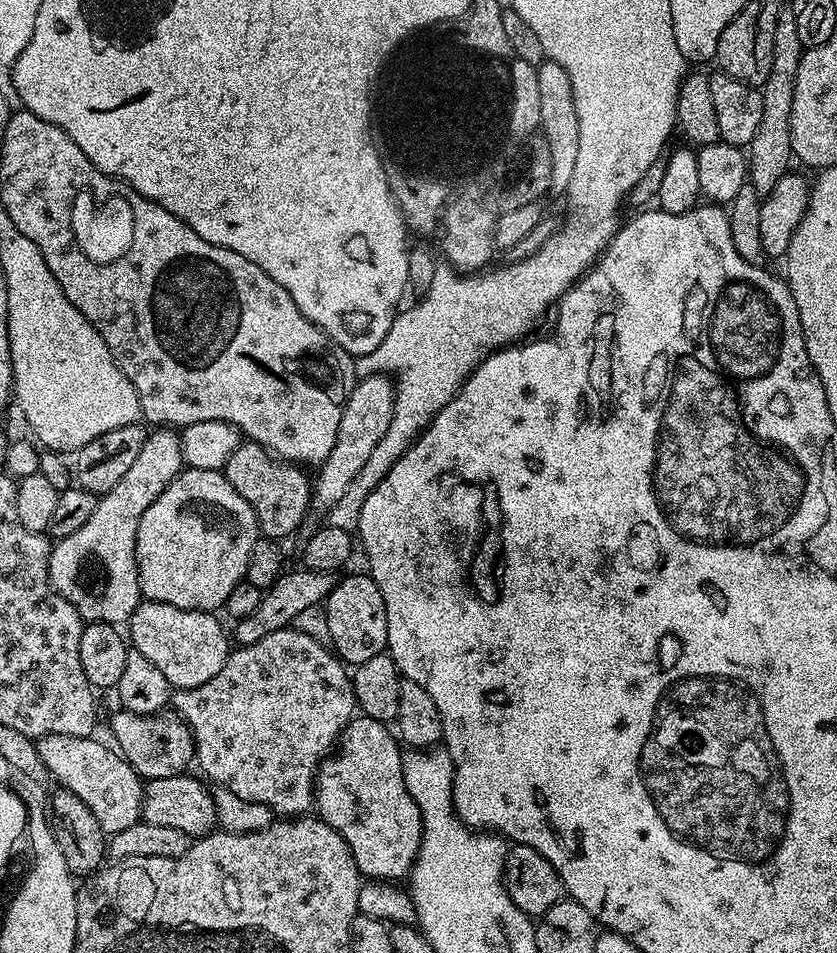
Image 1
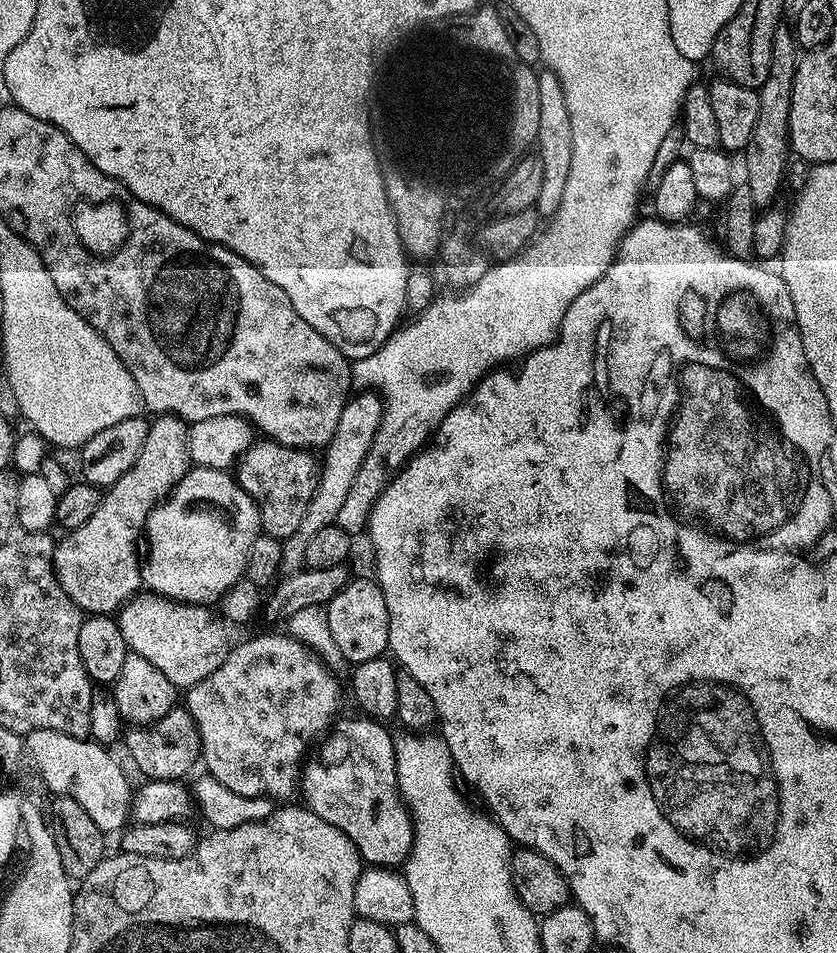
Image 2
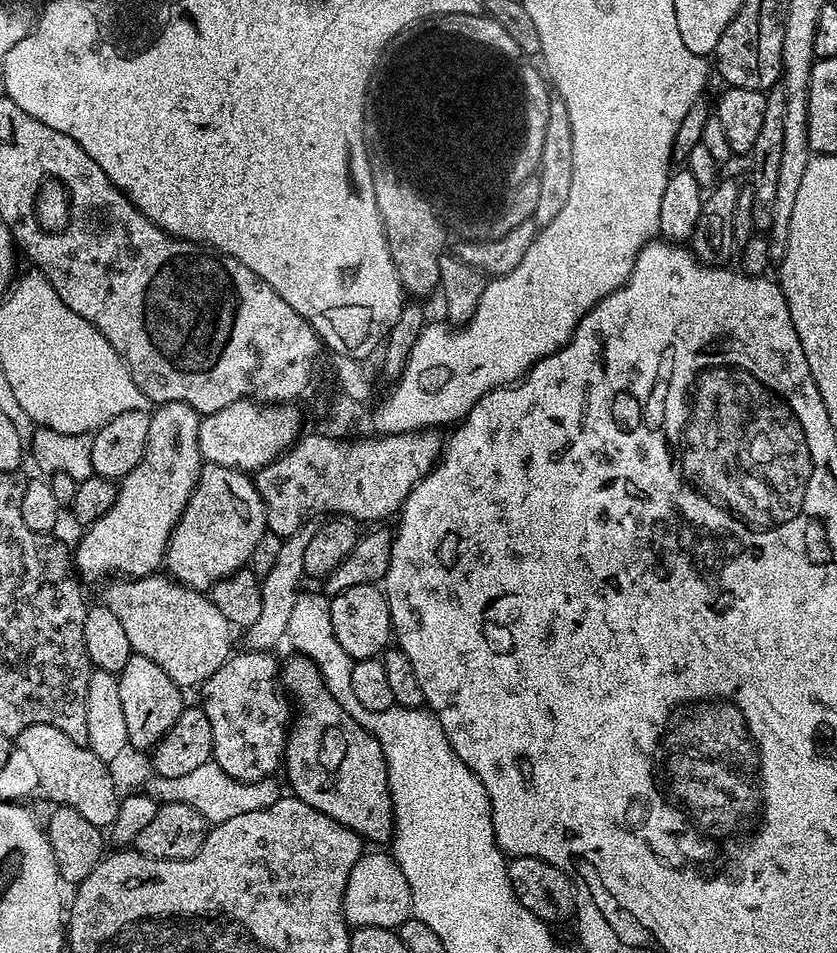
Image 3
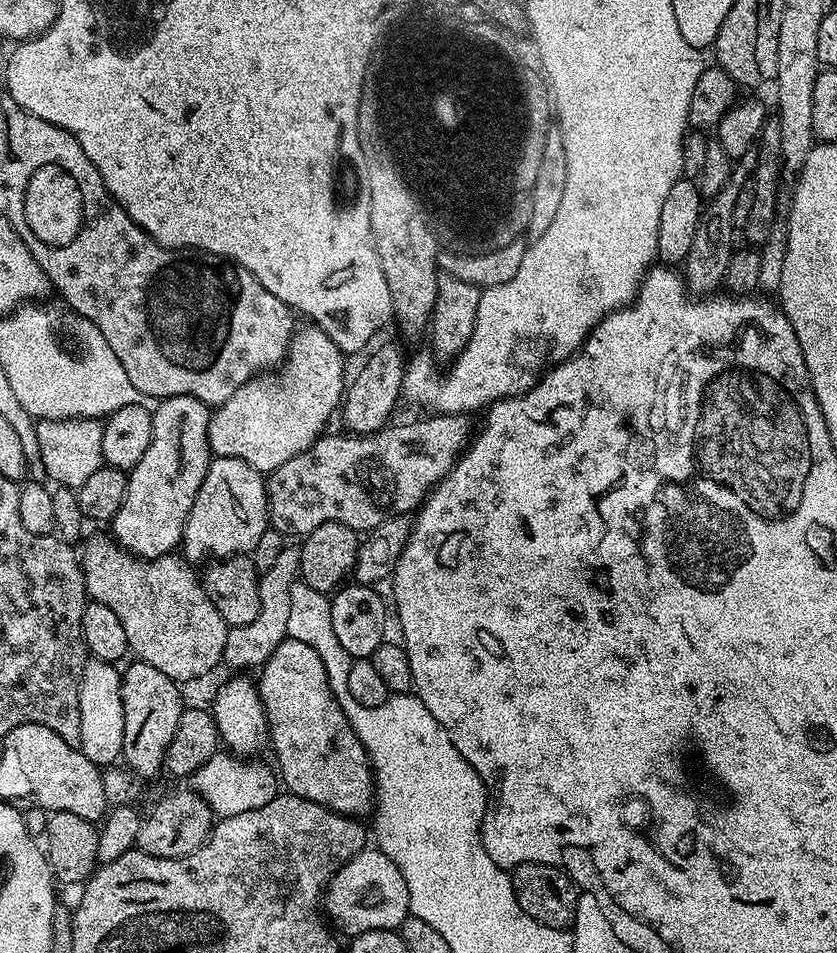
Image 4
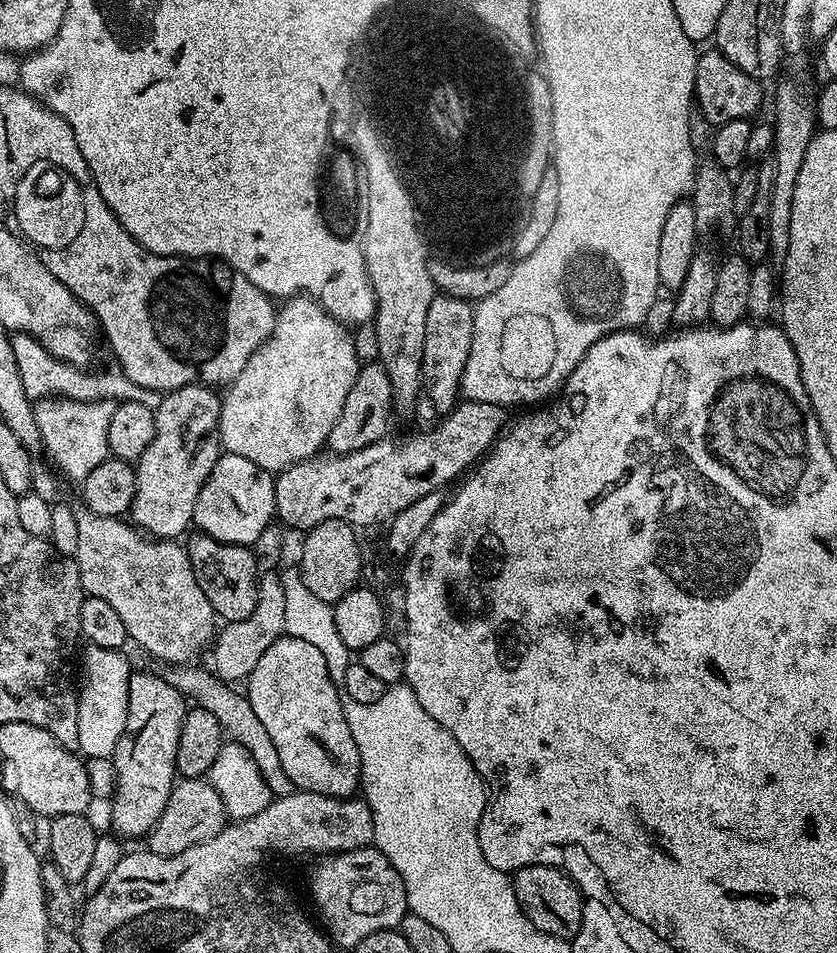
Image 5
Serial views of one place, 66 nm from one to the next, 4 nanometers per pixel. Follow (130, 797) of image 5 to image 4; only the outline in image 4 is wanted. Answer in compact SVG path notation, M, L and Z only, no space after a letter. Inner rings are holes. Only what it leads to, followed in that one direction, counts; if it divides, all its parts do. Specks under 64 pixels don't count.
M133 659L120 677L122 706L124 707L124 751L122 760L137 777L152 776L164 768L166 750L174 742L178 722L182 718L186 701L180 697L181 685L166 678L162 670L154 670L146 662Z

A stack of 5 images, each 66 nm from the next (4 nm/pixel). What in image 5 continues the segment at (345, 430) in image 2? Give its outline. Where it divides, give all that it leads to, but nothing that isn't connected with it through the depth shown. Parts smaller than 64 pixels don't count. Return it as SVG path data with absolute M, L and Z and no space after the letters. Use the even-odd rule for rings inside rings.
M264 574L259 577L256 585L256 601L250 618L233 624L225 623L214 637L214 643L210 648L210 657L212 656L210 668L215 675L225 682L247 681L254 666L258 666L258 661L262 659L262 654L266 654L269 646L274 646L278 637L285 635L285 598L286 594L282 594L282 582L279 575Z

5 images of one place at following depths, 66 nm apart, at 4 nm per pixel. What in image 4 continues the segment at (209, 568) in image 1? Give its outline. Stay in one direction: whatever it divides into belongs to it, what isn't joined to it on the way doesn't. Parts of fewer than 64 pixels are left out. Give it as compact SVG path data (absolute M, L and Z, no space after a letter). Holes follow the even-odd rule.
M215 457L209 460L206 478L202 478L194 506L190 506L182 541L183 559L197 562L203 556L227 558L251 553L269 526L268 489L262 473L238 458Z

